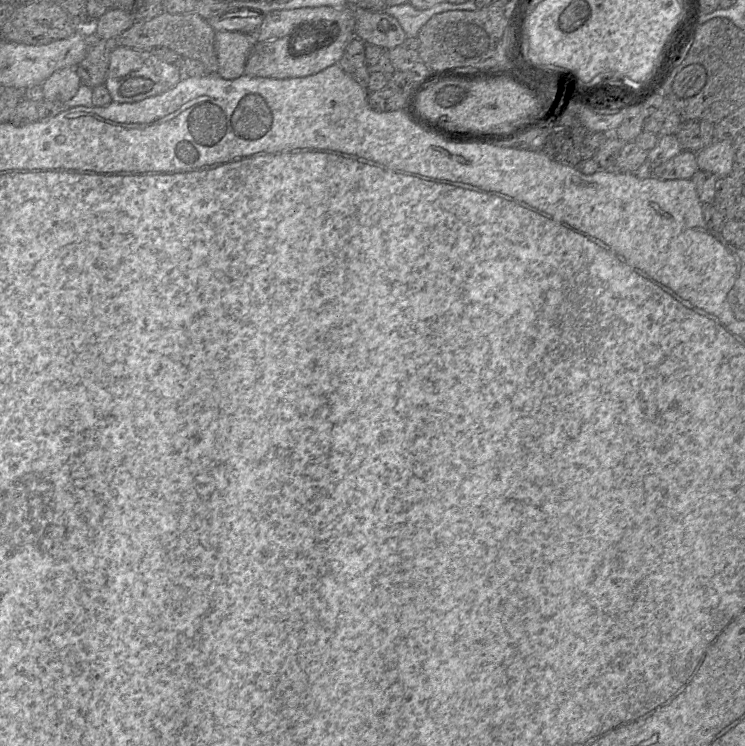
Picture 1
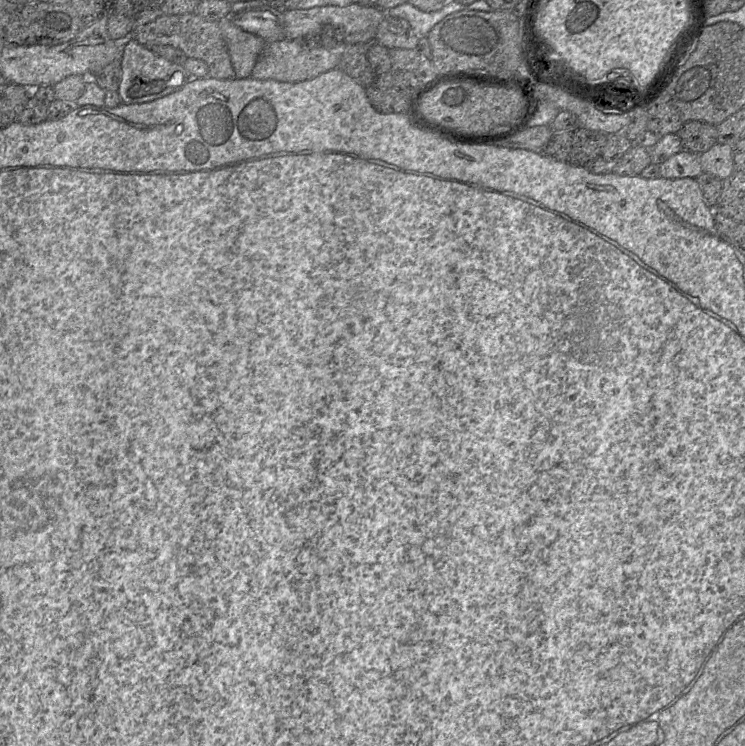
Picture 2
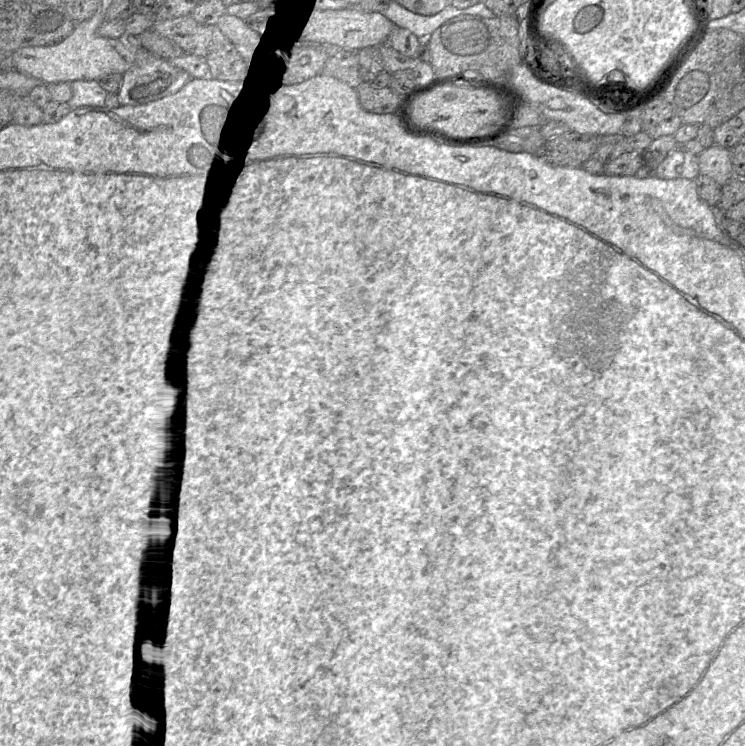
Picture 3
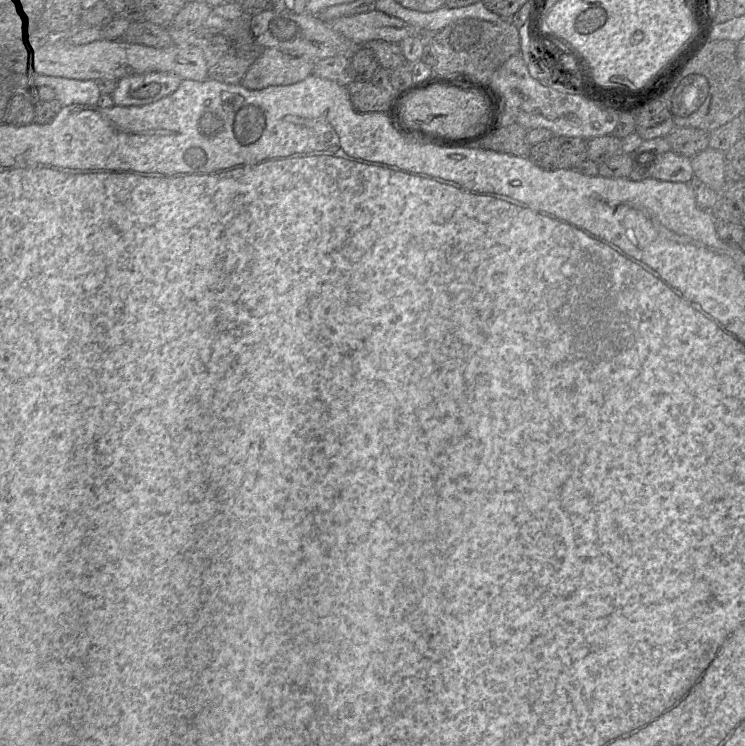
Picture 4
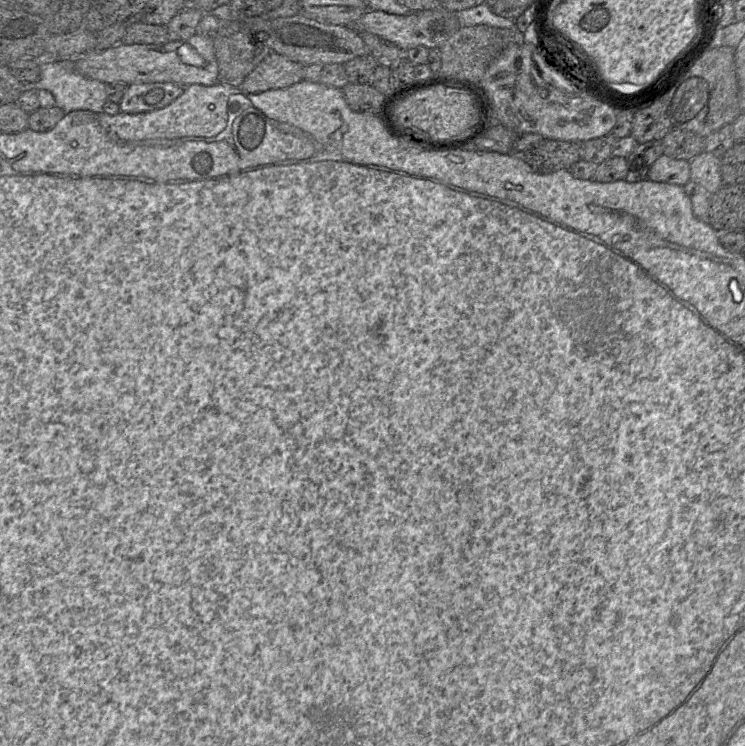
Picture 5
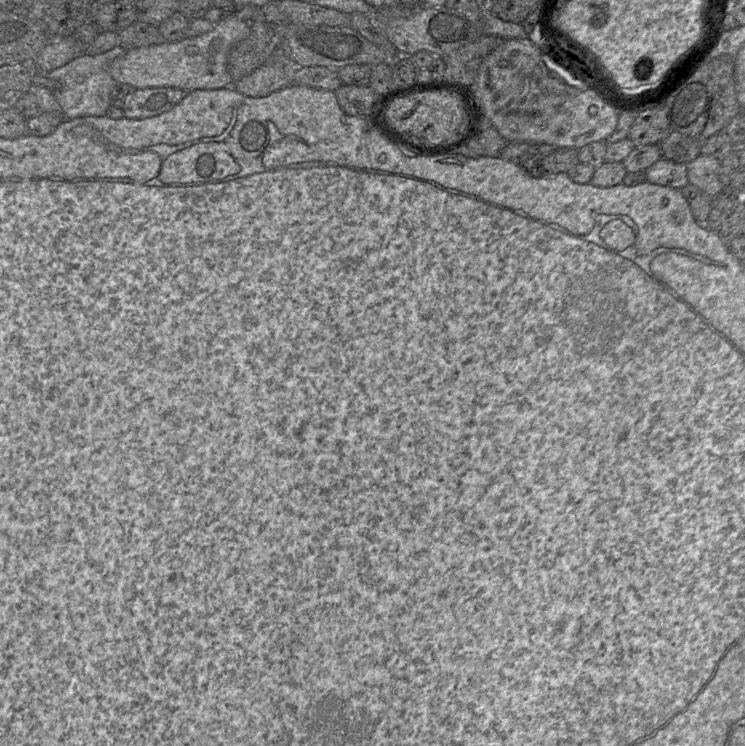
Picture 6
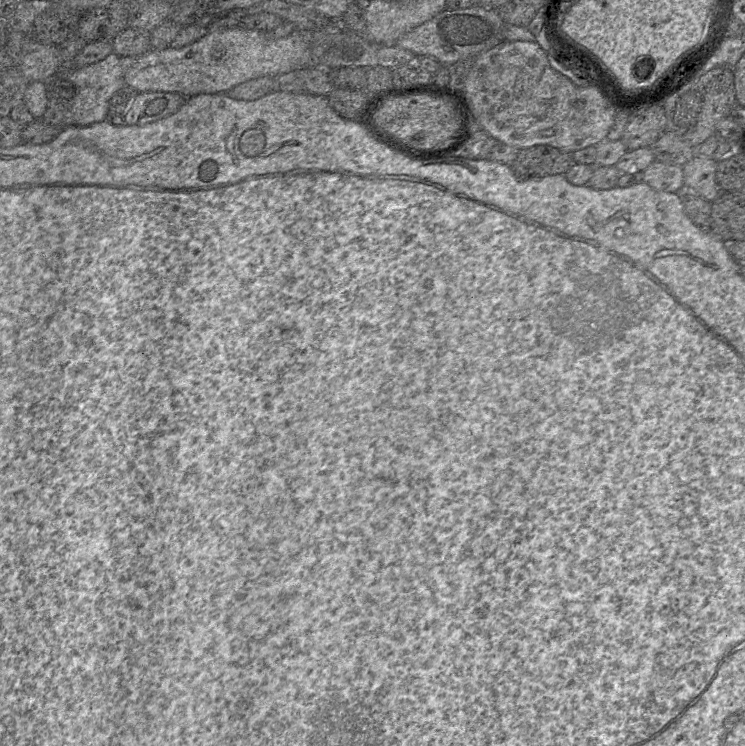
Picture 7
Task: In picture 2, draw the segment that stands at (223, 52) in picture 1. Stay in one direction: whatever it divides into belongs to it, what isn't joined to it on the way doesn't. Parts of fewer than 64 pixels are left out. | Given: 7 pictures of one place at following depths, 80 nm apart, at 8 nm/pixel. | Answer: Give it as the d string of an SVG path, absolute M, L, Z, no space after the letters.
M228 17L219 22L222 37L226 43L236 79L251 77L252 70L265 48L266 42L242 30Z

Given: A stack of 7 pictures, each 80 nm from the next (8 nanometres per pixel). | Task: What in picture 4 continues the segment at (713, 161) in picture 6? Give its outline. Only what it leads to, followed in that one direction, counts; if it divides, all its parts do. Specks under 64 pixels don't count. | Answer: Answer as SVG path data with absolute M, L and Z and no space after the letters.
M708 147L691 160L695 178L714 191L723 187L726 182L724 152Z

